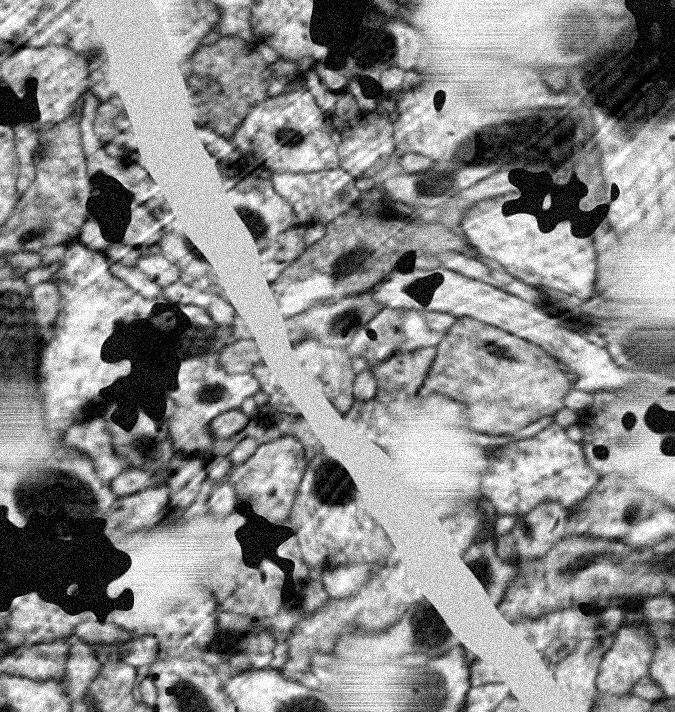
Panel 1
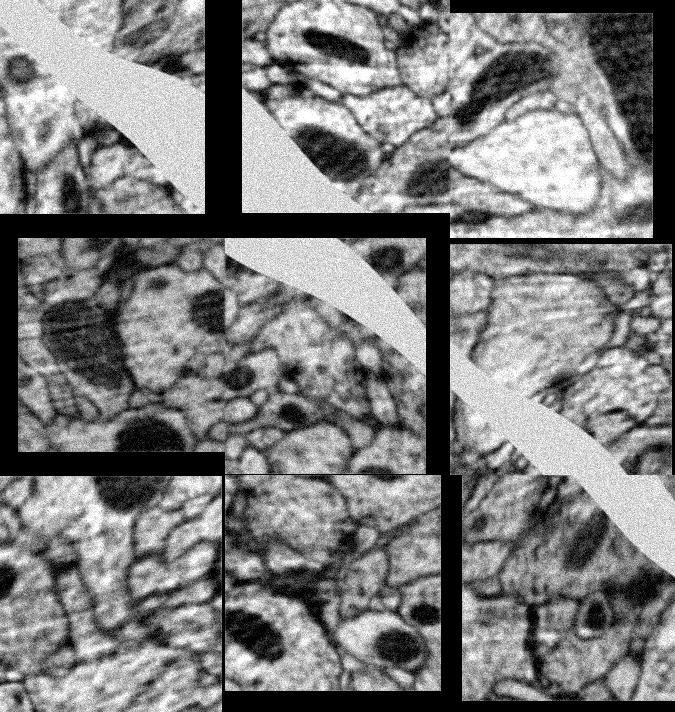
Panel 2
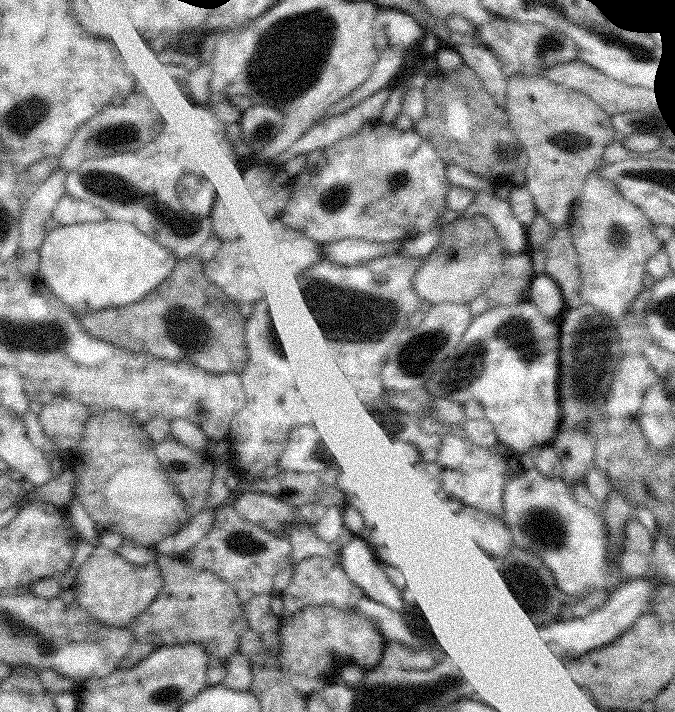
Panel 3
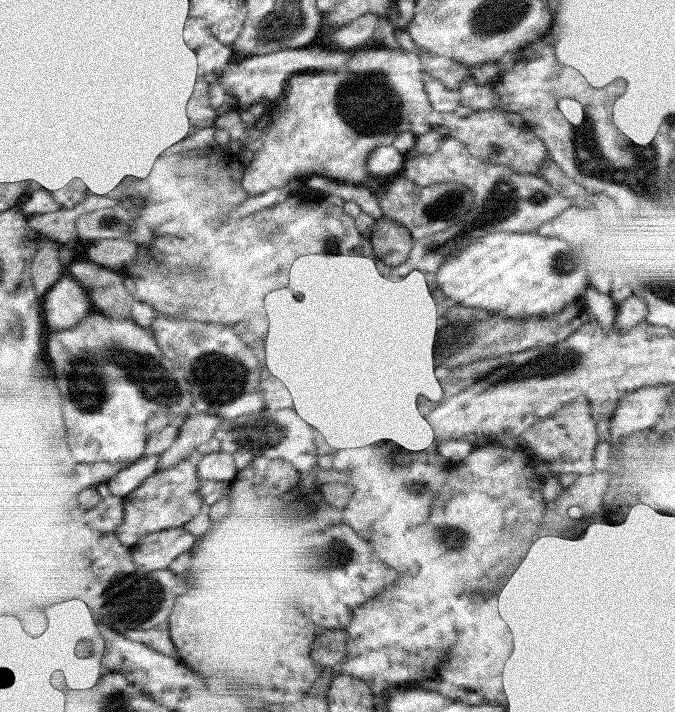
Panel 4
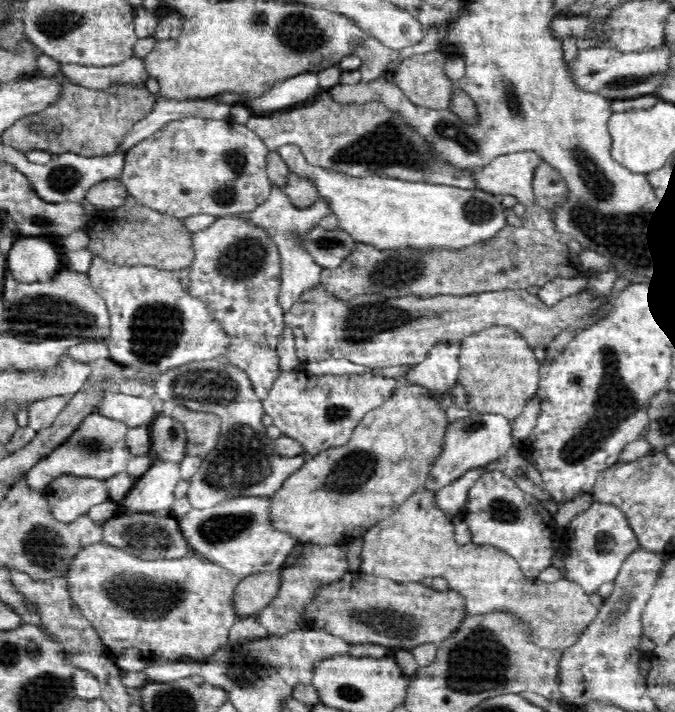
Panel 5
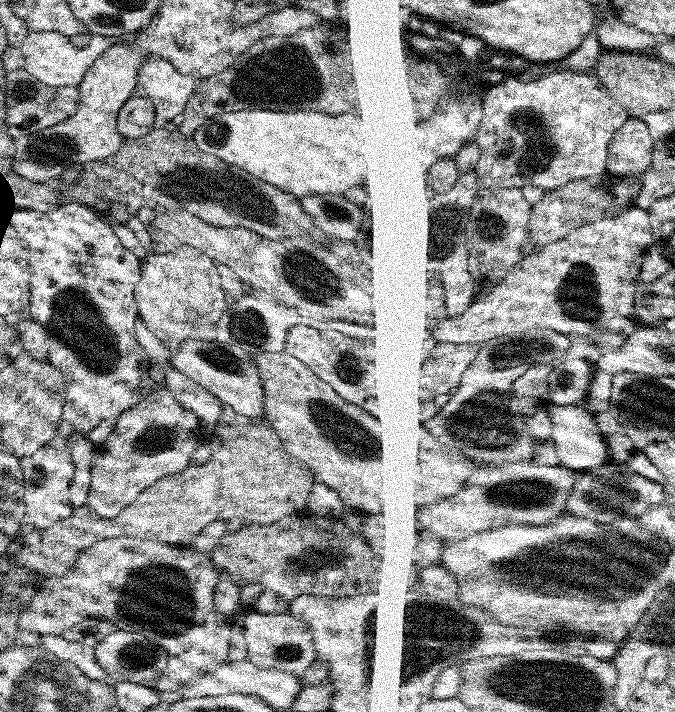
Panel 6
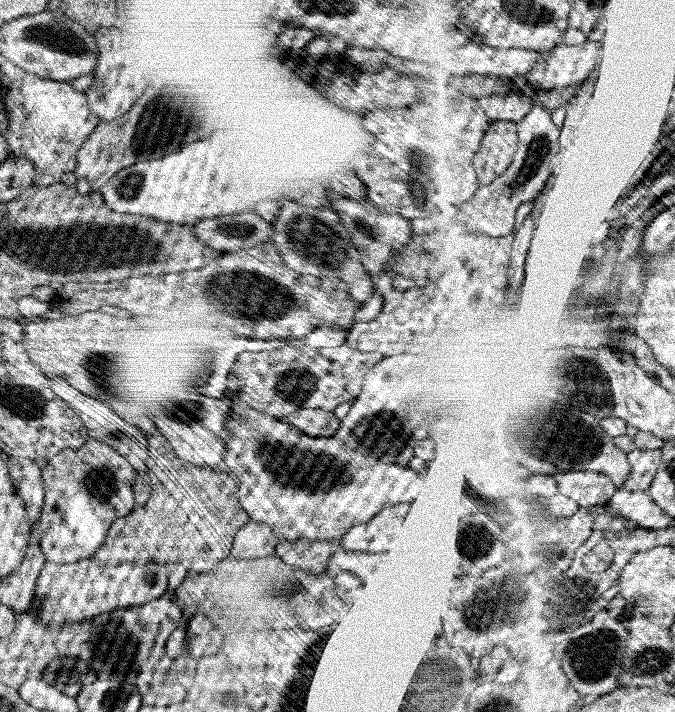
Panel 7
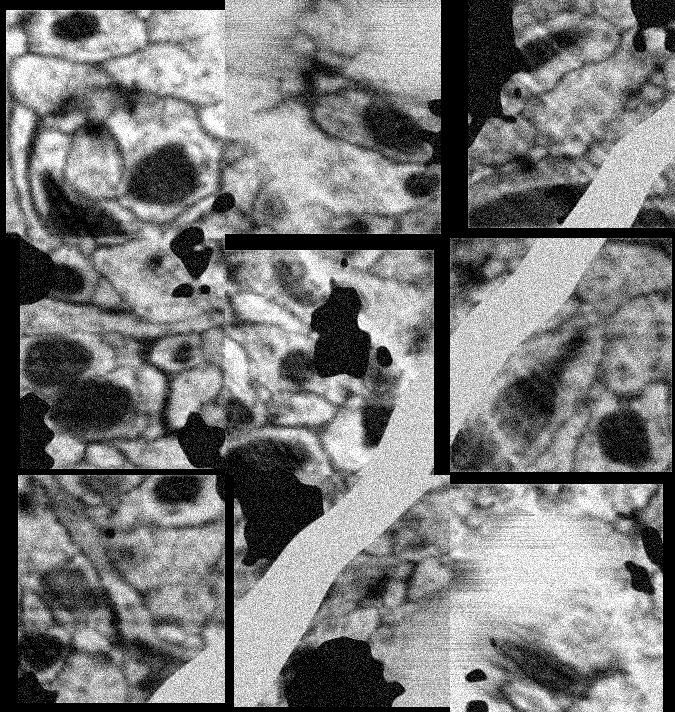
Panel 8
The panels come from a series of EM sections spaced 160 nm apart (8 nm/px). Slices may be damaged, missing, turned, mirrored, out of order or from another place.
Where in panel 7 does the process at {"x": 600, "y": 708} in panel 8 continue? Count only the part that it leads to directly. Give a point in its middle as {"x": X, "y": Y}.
{"x": 41, "y": 697}

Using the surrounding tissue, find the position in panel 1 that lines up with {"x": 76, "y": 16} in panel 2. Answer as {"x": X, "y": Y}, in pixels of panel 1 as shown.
{"x": 54, "y": 81}

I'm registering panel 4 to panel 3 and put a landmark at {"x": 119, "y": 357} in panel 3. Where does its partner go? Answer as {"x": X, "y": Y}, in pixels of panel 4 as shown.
{"x": 501, "y": 379}

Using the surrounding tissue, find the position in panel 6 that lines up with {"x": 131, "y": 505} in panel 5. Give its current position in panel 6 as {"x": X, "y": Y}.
{"x": 614, "y": 464}

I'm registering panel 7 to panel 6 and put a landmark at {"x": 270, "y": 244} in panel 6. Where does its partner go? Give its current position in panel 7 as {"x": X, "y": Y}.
{"x": 193, "y": 283}

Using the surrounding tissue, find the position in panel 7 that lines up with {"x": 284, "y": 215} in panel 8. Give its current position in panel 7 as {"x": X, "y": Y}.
{"x": 311, "y": 249}

